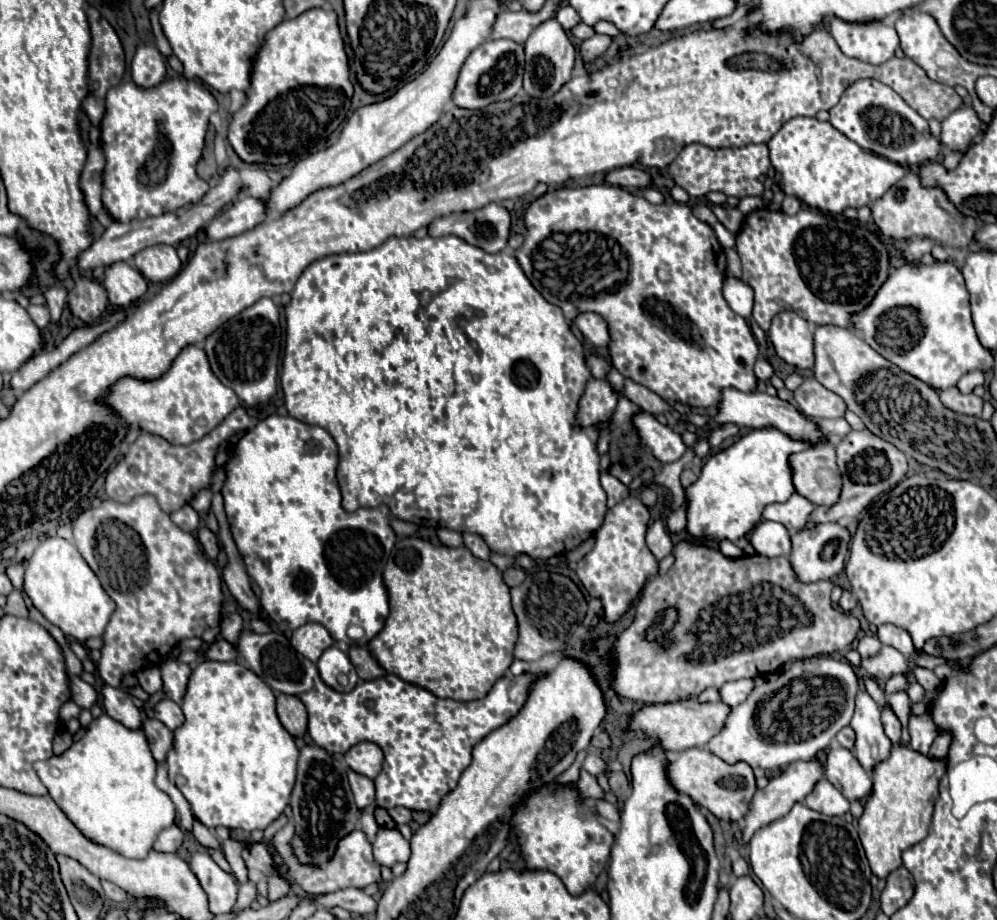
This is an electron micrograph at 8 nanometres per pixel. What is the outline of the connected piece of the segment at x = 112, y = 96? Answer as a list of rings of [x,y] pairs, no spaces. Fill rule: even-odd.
[[[185,78],[163,80],[159,86],[149,90],[143,90],[133,82],[125,82],[107,92],[107,108],[101,122],[101,150],[105,156],[101,200],[115,222],[161,216],[203,198],[209,184],[197,176],[195,166],[201,158],[209,116],[215,110],[215,98],[203,86]]]

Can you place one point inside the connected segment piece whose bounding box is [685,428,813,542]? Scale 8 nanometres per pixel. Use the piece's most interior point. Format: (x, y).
(725, 503)

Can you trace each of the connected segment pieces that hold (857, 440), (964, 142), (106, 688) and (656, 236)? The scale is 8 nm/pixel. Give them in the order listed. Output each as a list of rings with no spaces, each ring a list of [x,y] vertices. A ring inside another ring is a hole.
[[[853,430],[845,438],[841,438],[835,446],[837,450],[837,466],[841,472],[841,496],[837,504],[825,508],[825,506],[815,506],[815,510],[809,516],[809,522],[819,524],[819,522],[831,522],[831,520],[841,520],[841,518],[855,518],[861,510],[865,510],[871,500],[883,492],[889,492],[895,488],[907,474],[907,458],[903,452],[899,452],[893,444],[873,436],[869,430]]]
[[[963,106],[949,114],[943,120],[941,130],[941,144],[953,152],[965,152],[971,146],[971,140],[979,134],[981,120],[977,118],[975,110],[969,106]]]
[[[103,684],[101,696],[103,696],[105,712],[111,718],[119,720],[127,728],[139,728],[141,726],[141,720],[143,720],[141,712],[135,708],[135,704],[131,702],[131,696],[127,692],[123,692],[121,688],[113,688],[109,684]]]
[[[583,186],[583,188],[561,188],[555,192],[547,192],[539,196],[537,200],[531,202],[531,206],[525,212],[525,226],[527,226],[527,238],[525,242],[515,250],[515,258],[529,278],[529,282],[541,292],[541,296],[559,306],[565,314],[567,320],[573,320],[581,312],[597,312],[599,316],[605,318],[611,334],[611,342],[607,346],[609,356],[613,360],[613,366],[625,376],[631,378],[633,382],[649,388],[663,400],[675,400],[681,404],[687,404],[691,408],[717,408],[721,404],[721,392],[725,388],[735,388],[741,392],[753,392],[757,390],[757,378],[753,374],[753,364],[759,356],[759,348],[755,342],[755,336],[739,314],[735,314],[727,300],[723,298],[723,282],[725,282],[725,252],[713,232],[713,228],[701,220],[697,220],[691,210],[685,204],[673,202],[673,204],[651,204],[643,196],[629,194],[621,186]],[[661,264],[671,264],[671,280],[661,280],[659,278],[659,268]]]

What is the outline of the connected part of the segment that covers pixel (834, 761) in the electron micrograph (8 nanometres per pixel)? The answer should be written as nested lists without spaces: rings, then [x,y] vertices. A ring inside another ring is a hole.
[[[841,746],[829,750],[825,762],[825,778],[835,788],[841,788],[841,792],[845,792],[845,798],[849,802],[865,800],[873,786],[871,776],[861,768],[851,750]]]

